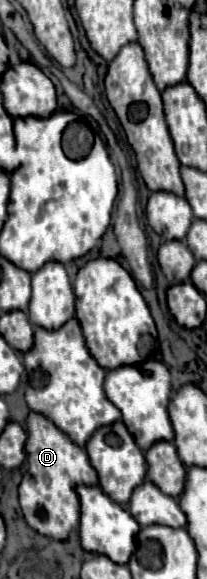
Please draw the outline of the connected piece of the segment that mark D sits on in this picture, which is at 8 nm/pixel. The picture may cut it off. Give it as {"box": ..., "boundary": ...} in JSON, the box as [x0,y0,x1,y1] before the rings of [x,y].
{"box":[19,412,97,540],"boundary":[[[29,412],[29,416],[27,416],[25,452],[27,452],[27,472],[31,476],[23,476],[23,480],[19,484],[19,504],[21,504],[23,516],[25,516],[27,524],[31,528],[35,528],[39,534],[45,534],[53,540],[67,540],[69,532],[73,528],[77,528],[77,524],[79,524],[79,498],[77,498],[75,486],[77,484],[91,484],[91,486],[97,484],[97,472],[89,464],[87,452],[81,446],[77,446],[67,434],[59,432],[59,428],[55,428],[55,424],[51,424],[51,420],[47,420],[43,414],[37,414],[37,412]]]}

